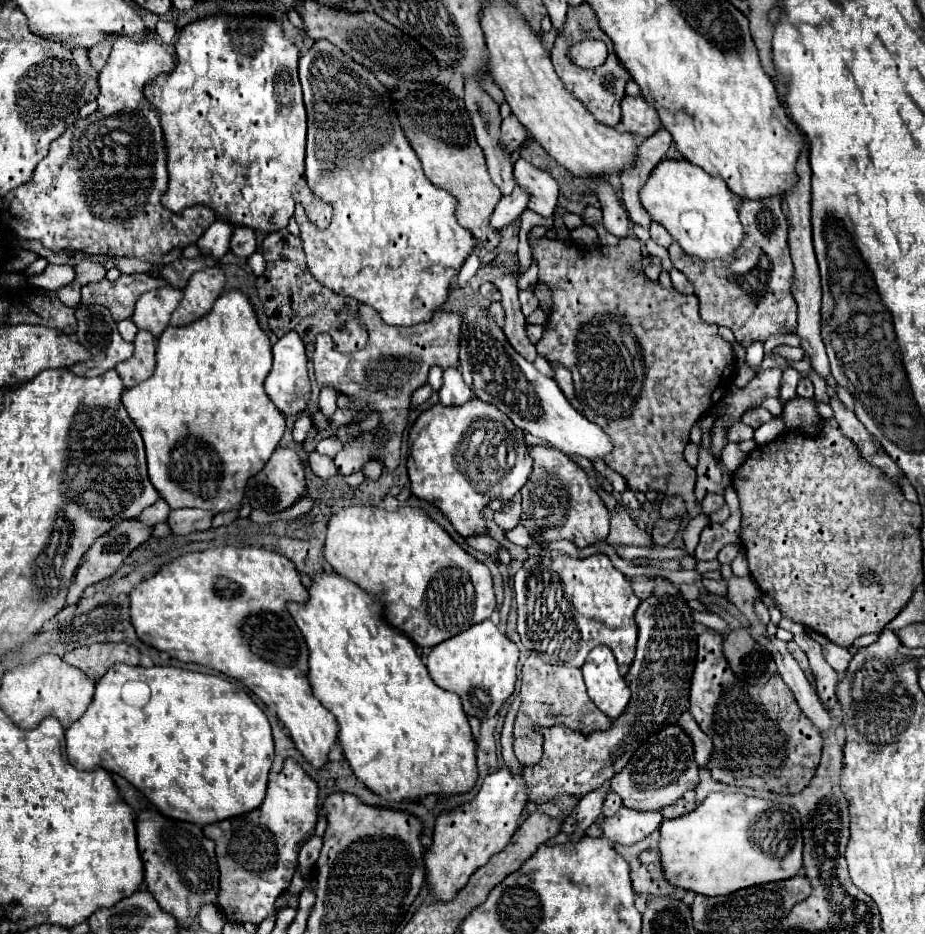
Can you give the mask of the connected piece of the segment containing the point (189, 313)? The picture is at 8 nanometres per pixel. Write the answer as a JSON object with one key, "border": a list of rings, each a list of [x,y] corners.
{"border":[[[207,267],[193,273],[193,277],[185,287],[183,301],[171,315],[171,325],[185,327],[191,325],[191,321],[207,315],[215,299],[219,299],[223,287],[225,287],[225,275],[219,267]]]}

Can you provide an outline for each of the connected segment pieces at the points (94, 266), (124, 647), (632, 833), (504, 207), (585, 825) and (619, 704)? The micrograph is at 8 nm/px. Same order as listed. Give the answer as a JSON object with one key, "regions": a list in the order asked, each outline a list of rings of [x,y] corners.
{"regions":[[[[85,259],[75,265],[75,279],[79,281],[79,285],[95,283],[95,281],[101,281],[103,277],[105,277],[105,267],[101,263],[93,263]]],[[[95,643],[65,653],[63,661],[79,667],[93,681],[99,681],[115,663],[139,665],[139,651],[127,643]]],[[[621,807],[613,817],[605,819],[599,825],[599,829],[601,829],[601,835],[613,843],[633,845],[645,839],[647,835],[651,835],[655,829],[659,829],[661,821],[663,817],[659,811],[641,813],[641,811]]],[[[517,185],[509,197],[499,199],[499,203],[491,215],[491,227],[503,229],[503,227],[511,225],[523,213],[523,209],[527,207],[527,201],[529,201],[529,195]]],[[[595,789],[593,793],[587,793],[581,797],[579,805],[577,805],[577,825],[575,825],[575,831],[569,835],[569,841],[579,841],[581,837],[585,837],[587,829],[599,819],[601,815],[601,807],[603,807],[603,799],[605,799],[605,791],[601,789]]],[[[605,645],[595,647],[583,665],[583,677],[593,703],[609,719],[617,719],[629,703],[631,691],[625,679],[619,675],[611,649]]]]}

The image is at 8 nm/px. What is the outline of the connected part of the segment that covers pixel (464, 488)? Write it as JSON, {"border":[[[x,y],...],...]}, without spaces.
{"border":[[[471,397],[467,405],[445,407],[441,403],[423,411],[409,431],[409,481],[411,493],[435,505],[461,537],[485,531],[481,509],[493,499],[513,499],[527,483],[533,459],[523,431],[497,407]]]}

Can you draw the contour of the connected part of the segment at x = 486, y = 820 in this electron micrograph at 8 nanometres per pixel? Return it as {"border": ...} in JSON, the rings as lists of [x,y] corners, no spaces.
{"border":[[[507,767],[487,775],[481,791],[471,803],[443,813],[435,823],[433,845],[423,855],[427,869],[427,883],[435,901],[451,901],[465,885],[467,879],[483,867],[495,853],[503,851],[521,823],[521,811],[527,805],[527,791],[523,777],[511,775]]]}

